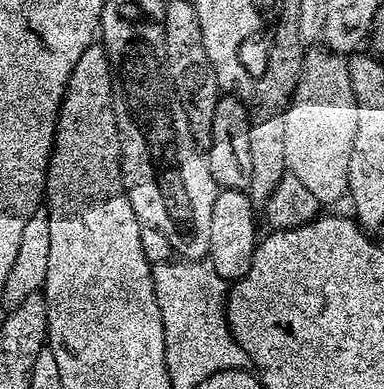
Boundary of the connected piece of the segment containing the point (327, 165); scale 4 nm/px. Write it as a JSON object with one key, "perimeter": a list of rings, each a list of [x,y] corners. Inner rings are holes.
{"perimeter":[[[311,48],[303,60],[303,74],[291,97],[285,116],[285,164],[287,173],[297,176],[321,204],[344,201],[347,194],[349,152],[353,152],[353,136],[357,132],[357,100],[353,100],[353,84],[349,80],[349,68],[340,55],[326,48]]]}

